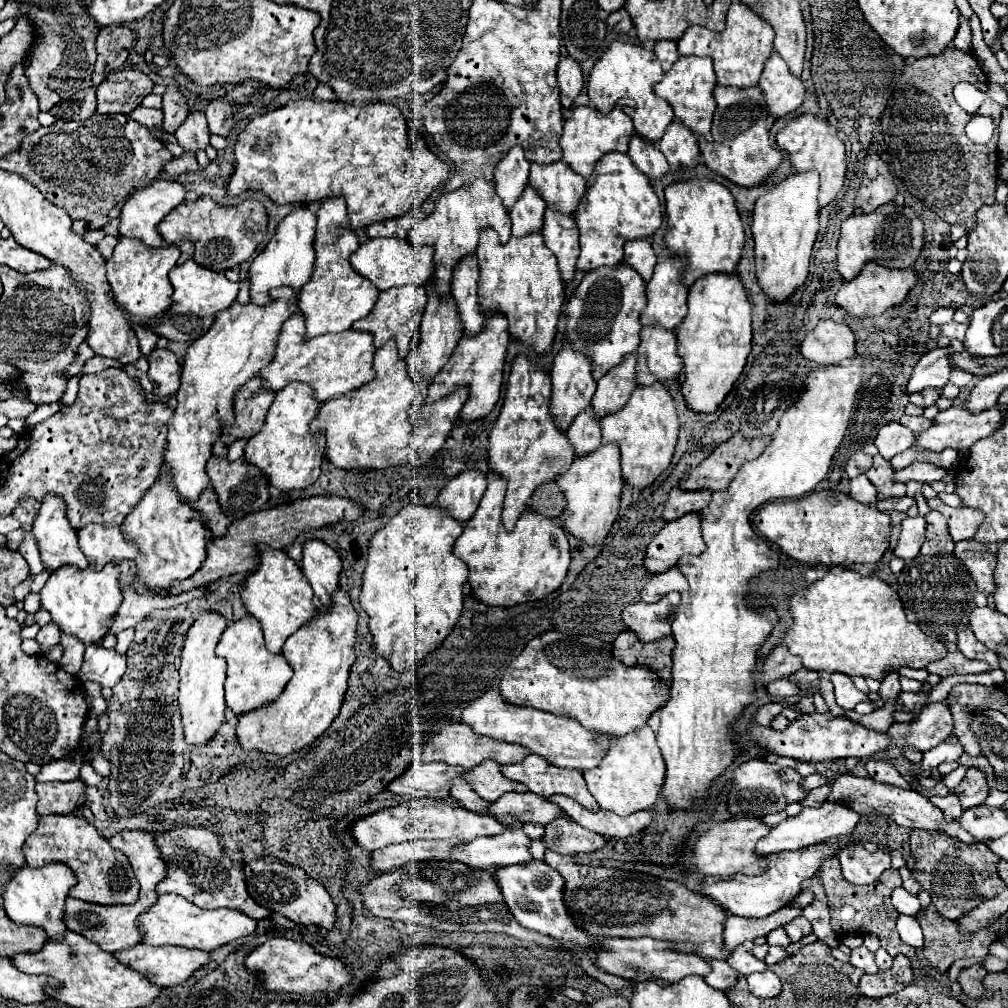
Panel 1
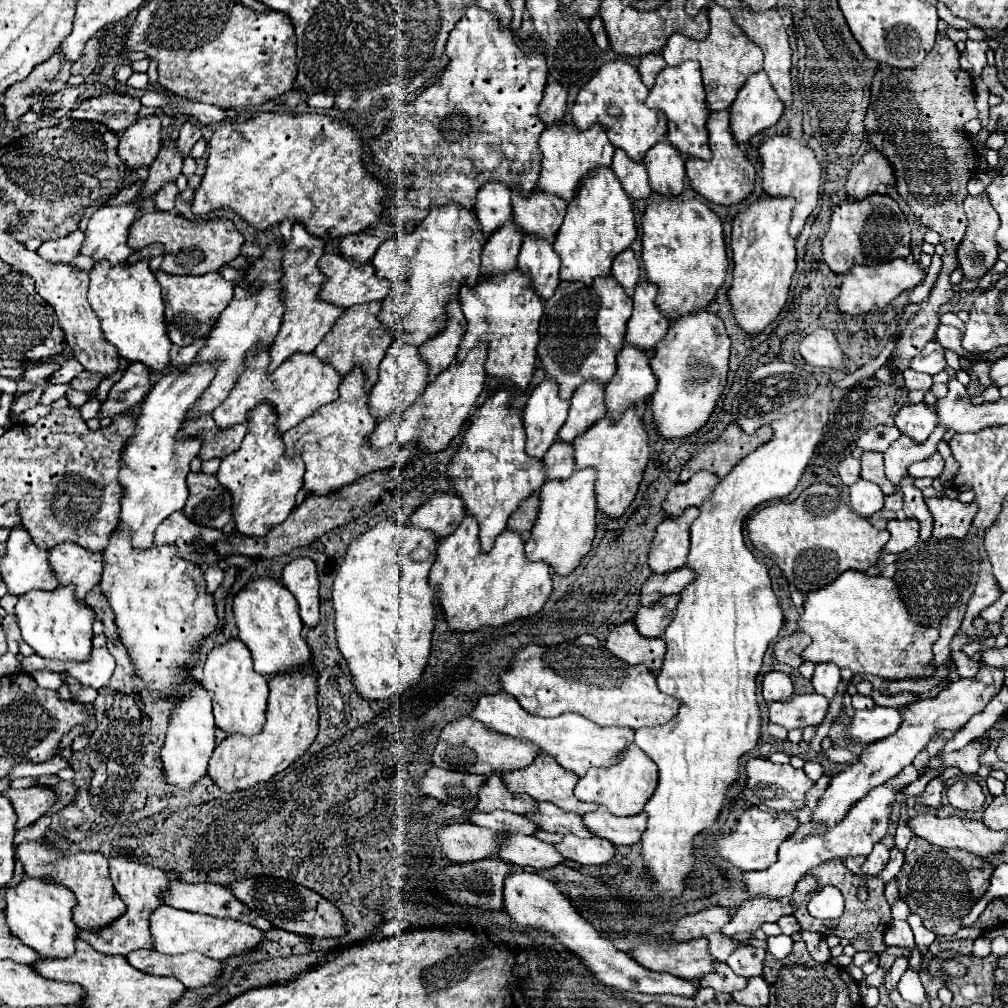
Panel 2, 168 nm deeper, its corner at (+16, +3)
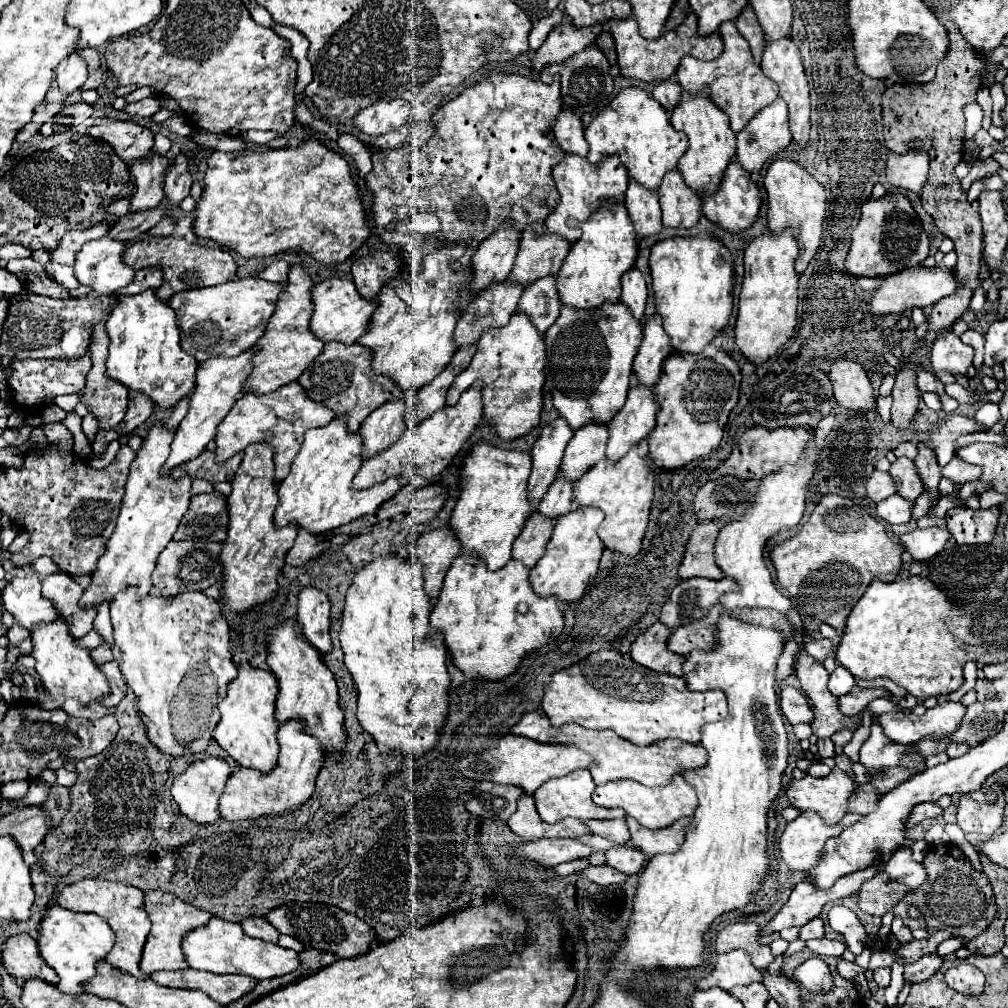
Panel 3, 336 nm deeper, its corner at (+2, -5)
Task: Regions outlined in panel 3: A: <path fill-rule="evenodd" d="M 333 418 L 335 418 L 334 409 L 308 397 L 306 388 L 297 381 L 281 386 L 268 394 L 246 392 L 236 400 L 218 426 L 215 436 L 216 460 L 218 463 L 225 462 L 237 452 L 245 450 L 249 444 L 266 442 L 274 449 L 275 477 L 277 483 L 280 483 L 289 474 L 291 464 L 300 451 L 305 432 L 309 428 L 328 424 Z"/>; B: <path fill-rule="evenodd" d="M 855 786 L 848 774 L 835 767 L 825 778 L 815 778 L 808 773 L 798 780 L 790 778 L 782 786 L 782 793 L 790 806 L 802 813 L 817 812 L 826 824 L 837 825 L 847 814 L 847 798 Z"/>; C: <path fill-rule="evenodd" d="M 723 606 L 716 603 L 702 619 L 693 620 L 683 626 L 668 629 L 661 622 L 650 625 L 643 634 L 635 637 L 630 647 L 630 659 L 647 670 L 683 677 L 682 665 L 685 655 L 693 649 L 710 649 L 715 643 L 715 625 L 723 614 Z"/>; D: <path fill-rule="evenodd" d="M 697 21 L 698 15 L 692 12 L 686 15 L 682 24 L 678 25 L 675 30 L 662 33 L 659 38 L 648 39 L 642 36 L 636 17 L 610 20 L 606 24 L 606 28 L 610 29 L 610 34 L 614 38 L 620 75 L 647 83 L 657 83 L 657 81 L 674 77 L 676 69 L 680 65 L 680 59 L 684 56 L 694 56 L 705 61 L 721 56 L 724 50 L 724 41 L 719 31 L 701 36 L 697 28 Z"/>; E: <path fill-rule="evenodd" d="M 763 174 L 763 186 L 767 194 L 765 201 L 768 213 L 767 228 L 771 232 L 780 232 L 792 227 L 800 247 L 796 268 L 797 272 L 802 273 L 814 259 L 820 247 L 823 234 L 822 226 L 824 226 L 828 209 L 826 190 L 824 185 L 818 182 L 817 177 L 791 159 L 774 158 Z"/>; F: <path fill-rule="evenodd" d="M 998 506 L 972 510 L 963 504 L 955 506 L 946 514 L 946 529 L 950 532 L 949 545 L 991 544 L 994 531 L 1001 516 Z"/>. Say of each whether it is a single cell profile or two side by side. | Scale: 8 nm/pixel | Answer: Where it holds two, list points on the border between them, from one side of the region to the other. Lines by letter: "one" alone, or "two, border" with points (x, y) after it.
A: one
B: one
C: two, border (671, 629), (665, 645), (671, 651), (684, 656)
D: one
E: one
F: one

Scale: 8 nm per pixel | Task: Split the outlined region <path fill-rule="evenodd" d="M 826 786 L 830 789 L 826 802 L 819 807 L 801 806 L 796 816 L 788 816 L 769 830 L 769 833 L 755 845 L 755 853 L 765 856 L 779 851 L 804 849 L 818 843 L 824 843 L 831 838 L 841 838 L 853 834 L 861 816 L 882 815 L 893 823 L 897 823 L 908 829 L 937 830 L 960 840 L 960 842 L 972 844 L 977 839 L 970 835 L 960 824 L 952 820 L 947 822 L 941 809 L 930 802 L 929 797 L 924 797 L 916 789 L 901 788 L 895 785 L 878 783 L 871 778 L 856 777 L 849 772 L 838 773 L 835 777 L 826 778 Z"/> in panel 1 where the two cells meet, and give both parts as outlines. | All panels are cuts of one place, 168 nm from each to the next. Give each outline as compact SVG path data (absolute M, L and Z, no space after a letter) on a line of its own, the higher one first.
M847 771L840 772L835 777L828 777L826 780L826 786L830 789L826 798L829 803L844 804L845 807L851 808L851 811L855 811L865 817L882 815L889 821L902 827L908 827L910 830L937 830L945 832L945 834L963 843L972 844L977 842L977 839L962 828L957 821L947 822L941 809L933 805L929 797L924 797L924 795L918 793L916 789L885 785L885 783L878 783L871 778L856 777Z
M826 801L819 807L801 806L796 816L788 816L769 830L769 833L755 845L755 853L758 856L765 856L779 851L804 849L818 843L824 843L831 838L841 838L853 834L857 824L861 821L861 815L844 804L829 803Z

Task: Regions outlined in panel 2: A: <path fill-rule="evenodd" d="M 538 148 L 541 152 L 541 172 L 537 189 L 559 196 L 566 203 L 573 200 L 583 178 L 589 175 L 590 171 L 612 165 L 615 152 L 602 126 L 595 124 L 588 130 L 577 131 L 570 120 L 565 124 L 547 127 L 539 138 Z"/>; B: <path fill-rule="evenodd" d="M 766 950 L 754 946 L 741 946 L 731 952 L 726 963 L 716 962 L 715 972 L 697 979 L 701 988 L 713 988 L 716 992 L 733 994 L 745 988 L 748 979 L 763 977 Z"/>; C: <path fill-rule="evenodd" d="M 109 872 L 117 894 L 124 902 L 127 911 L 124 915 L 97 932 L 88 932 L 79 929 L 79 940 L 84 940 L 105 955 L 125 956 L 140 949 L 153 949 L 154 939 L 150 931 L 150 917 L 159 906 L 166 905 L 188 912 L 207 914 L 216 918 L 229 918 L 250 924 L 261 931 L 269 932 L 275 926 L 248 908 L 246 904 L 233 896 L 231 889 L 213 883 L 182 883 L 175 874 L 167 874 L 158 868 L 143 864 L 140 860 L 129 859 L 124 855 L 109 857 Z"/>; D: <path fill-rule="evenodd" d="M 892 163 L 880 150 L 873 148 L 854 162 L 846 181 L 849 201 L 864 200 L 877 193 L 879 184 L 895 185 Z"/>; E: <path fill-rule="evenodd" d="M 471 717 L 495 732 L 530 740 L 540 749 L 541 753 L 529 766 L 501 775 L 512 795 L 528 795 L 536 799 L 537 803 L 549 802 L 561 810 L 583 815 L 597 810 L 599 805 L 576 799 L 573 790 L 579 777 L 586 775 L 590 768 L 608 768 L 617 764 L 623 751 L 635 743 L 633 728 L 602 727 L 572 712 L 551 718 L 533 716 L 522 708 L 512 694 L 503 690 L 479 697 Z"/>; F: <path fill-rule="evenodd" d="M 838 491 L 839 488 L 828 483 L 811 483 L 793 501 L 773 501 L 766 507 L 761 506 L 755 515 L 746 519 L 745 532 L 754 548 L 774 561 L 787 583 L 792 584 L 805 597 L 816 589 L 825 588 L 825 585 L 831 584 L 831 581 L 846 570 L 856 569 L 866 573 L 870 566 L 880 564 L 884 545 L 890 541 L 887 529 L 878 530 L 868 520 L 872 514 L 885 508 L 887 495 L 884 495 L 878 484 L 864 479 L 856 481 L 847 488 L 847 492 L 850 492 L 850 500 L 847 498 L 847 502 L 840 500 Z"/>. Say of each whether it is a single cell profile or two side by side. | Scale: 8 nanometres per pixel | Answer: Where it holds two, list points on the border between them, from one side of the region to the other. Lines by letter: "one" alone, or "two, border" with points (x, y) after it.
A: one
B: two, border (724, 963), (737, 975), (747, 979)
C: two, border (168, 874), (166, 876), (168, 889), (162, 895), (162, 899), (165, 902)
D: one
E: two, border (540, 753), (550, 755), (562, 766), (571, 769), (579, 776)
F: two, border (847, 501), (852, 509), (868, 518)

